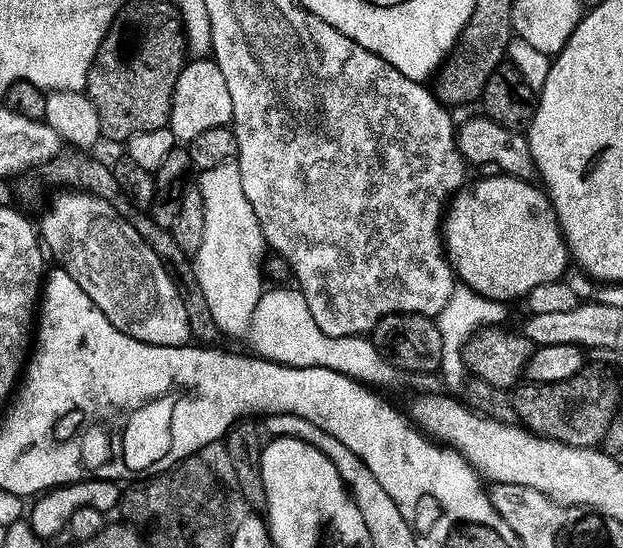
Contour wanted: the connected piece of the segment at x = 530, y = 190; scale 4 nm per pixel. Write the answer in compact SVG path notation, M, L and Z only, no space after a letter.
M491 175L495 176L487 176L476 184L468 183L454 197L445 216L445 255L456 277L466 287L490 300L512 302L518 296L519 299L526 297L537 286L562 281L569 268L569 245L559 228L559 219L555 217L551 201L542 187L534 188L527 184L531 182L518 176Z

